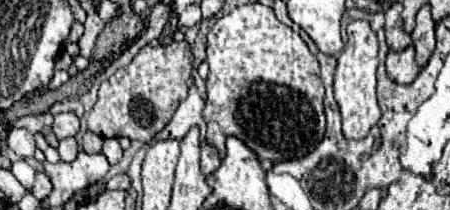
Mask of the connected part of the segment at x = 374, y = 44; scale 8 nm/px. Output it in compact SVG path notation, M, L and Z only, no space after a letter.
M352 21L346 29L348 41L338 55L334 73L334 99L342 113L342 133L346 139L364 139L380 119L376 103L376 67L378 67L378 41L368 21Z

